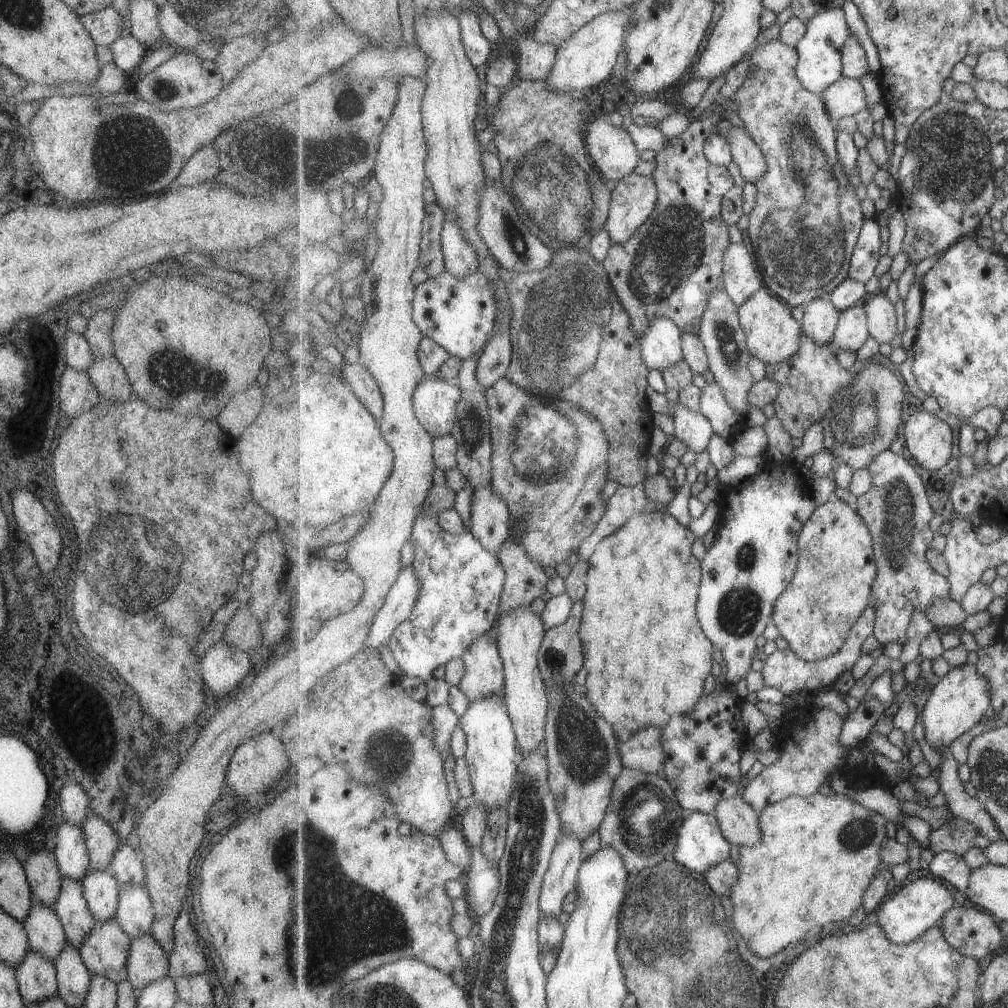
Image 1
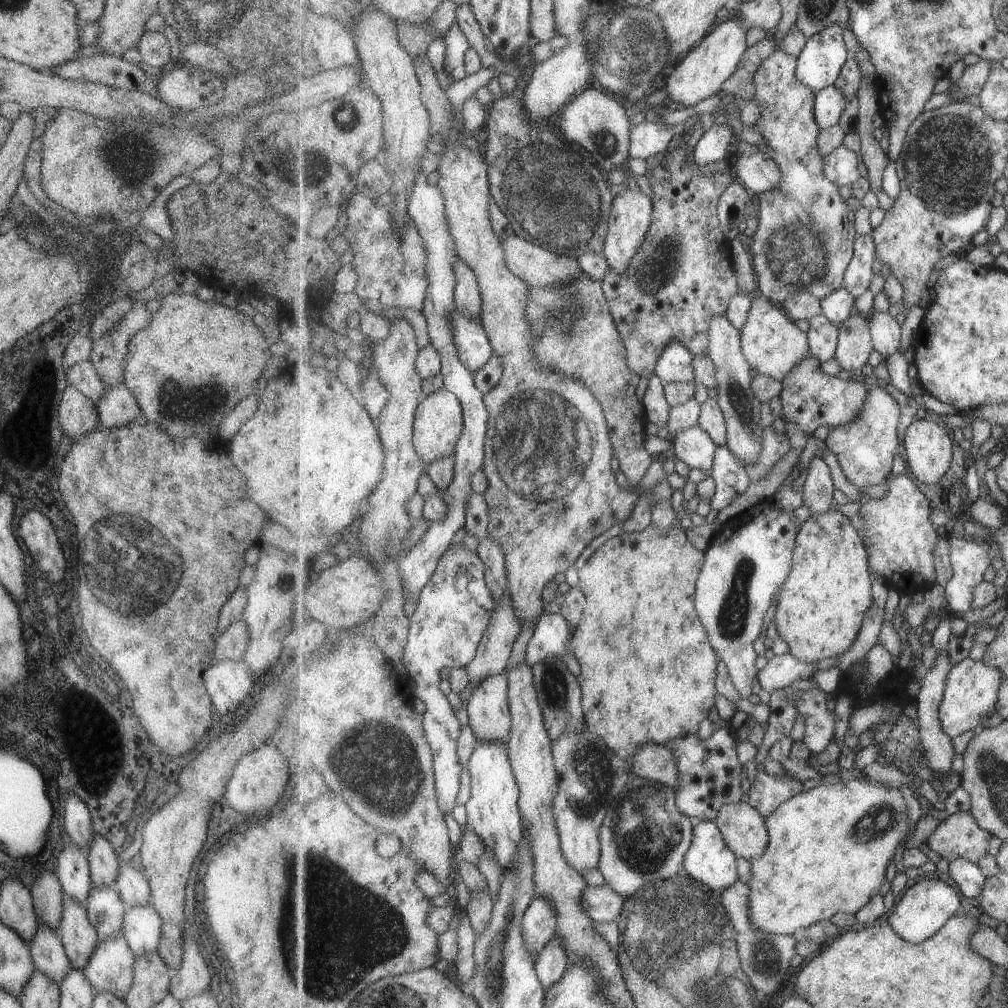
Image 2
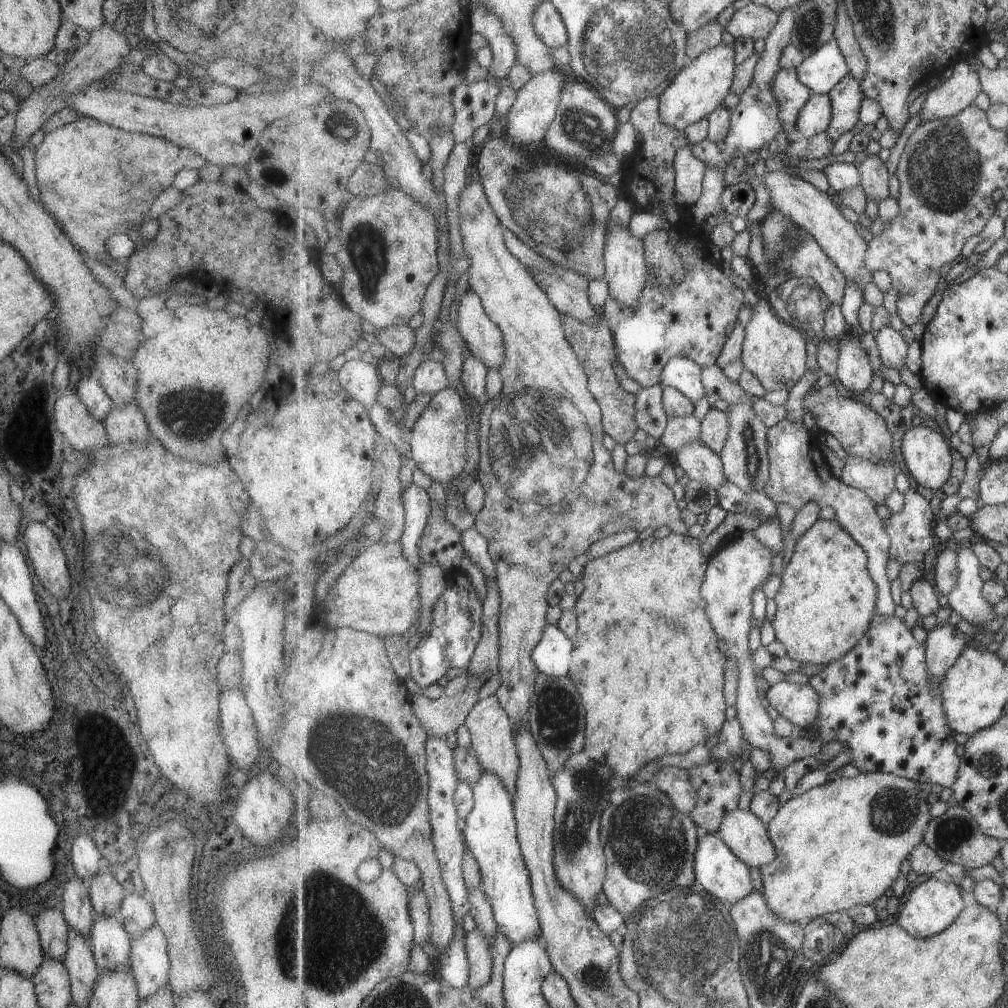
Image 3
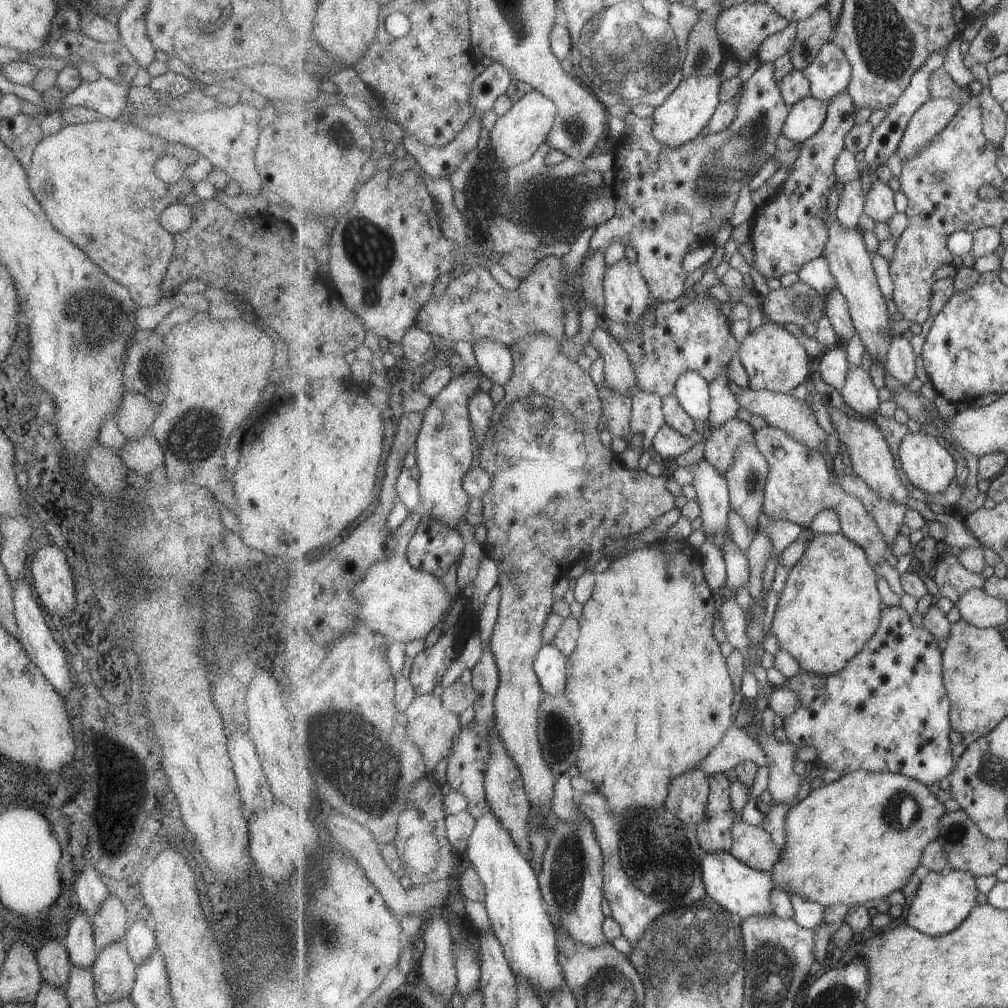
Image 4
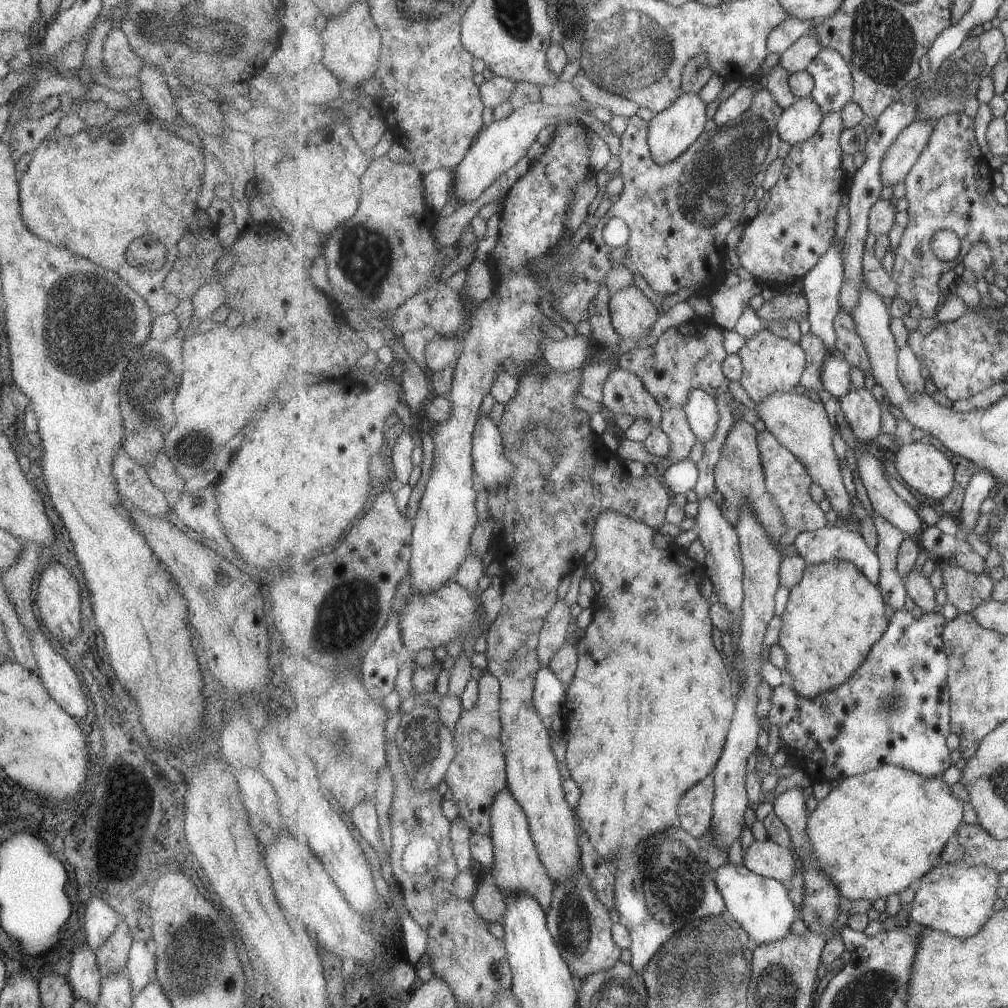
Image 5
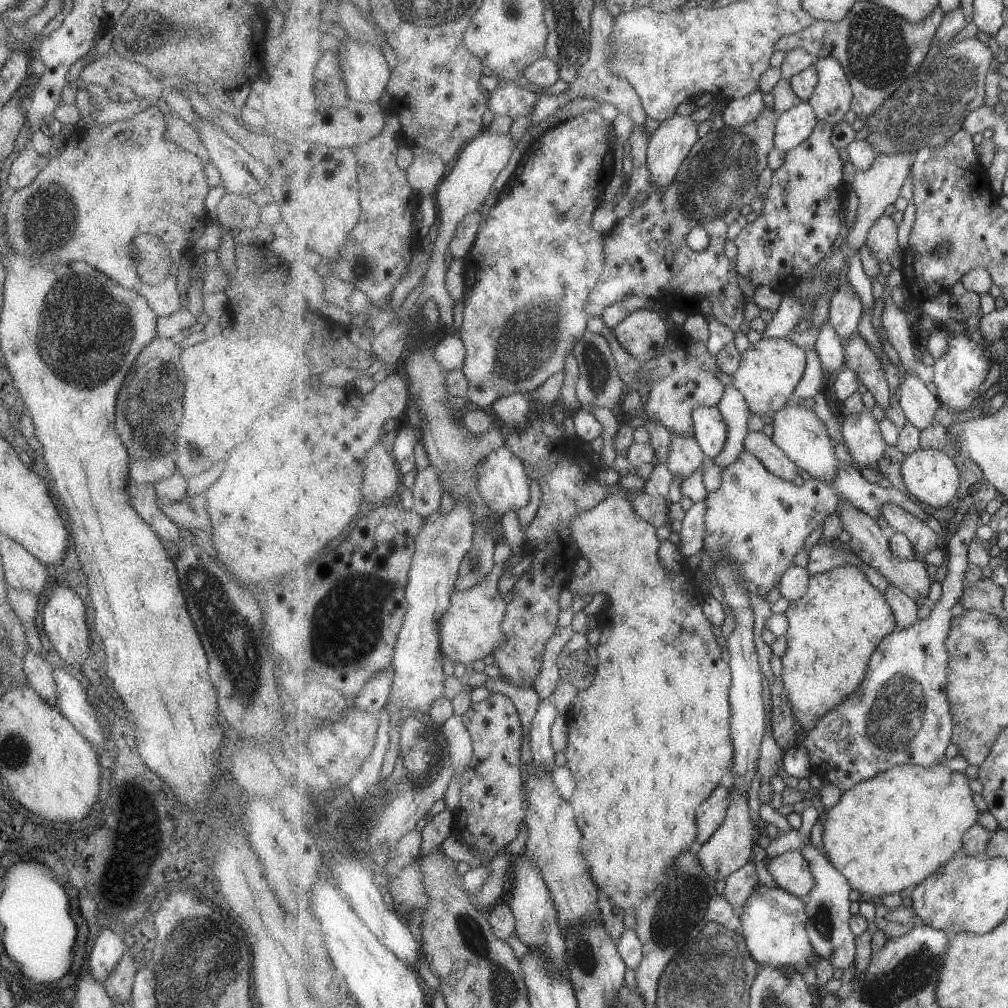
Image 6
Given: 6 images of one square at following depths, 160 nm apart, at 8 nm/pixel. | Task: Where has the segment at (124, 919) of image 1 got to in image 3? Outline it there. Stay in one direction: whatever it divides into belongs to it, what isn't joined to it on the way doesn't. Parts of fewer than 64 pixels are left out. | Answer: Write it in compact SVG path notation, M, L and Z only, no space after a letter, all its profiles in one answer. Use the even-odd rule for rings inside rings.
M155 922L143 934L130 940L128 964L140 999L153 996L156 990L167 985L170 964L166 951L166 938Z

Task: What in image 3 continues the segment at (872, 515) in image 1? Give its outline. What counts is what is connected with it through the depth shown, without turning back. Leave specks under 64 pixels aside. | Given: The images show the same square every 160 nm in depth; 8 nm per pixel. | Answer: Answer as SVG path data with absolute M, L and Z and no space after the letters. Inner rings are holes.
M908 490L905 493L906 505L900 513L891 512L890 518L885 521L887 532L890 534L890 558L895 559L901 564L916 563L925 560L925 554L929 552L929 548L938 547L939 543L933 530L933 513L934 508L929 504L929 500L925 500L921 494L917 494L914 490Z

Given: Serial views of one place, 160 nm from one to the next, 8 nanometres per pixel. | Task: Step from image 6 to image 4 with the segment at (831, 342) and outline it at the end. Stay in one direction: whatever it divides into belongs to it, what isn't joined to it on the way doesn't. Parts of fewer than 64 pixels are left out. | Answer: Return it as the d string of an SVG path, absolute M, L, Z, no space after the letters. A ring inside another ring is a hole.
M862 176L852 183L843 184L843 192L838 203L837 215L840 223L853 230L866 223L866 194L862 186ZM825 256L808 262L800 270L799 279L815 288L825 303L828 302L829 295L839 288L836 276L830 269L829 259Z

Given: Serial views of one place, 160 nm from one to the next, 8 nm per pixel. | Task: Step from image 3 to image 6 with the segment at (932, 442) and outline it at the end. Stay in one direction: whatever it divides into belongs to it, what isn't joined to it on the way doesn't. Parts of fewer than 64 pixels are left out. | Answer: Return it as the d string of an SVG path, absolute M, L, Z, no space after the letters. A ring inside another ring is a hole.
M935 449L922 450L910 454L902 462L903 483L908 492L920 502L935 508L948 506L957 498L961 484L961 473L955 461L944 451Z

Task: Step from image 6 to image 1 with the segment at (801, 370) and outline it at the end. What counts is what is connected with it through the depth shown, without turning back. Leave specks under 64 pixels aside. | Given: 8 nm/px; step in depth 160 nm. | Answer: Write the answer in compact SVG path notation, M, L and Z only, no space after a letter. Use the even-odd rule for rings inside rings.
M767 286L760 288L743 306L740 306L740 321L746 332L750 353L765 365L779 364L793 357L802 345L802 323L791 316L791 306Z

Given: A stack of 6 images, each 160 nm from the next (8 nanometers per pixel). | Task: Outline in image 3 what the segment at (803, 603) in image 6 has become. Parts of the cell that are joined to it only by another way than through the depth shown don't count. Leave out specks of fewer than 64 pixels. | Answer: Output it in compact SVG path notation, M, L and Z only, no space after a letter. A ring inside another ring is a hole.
M819 519L795 544L792 557L781 572L781 585L774 596L774 600L777 604L776 613L772 621L775 638L787 647L788 656L791 659L797 660L800 664L812 662L813 664L828 665L833 661L838 661L849 653L851 649L854 649L859 644L859 641L866 636L867 631L874 622L874 616L877 614L878 586L868 569L867 551L847 532L846 528L843 528L843 525L838 520Z

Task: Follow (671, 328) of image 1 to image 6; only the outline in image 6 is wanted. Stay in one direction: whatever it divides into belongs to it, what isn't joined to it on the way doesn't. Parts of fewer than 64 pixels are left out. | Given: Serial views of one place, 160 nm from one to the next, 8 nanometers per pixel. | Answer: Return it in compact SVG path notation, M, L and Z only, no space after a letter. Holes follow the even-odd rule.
M698 407L694 410L694 437L711 459L717 458L728 439L728 424L719 407Z

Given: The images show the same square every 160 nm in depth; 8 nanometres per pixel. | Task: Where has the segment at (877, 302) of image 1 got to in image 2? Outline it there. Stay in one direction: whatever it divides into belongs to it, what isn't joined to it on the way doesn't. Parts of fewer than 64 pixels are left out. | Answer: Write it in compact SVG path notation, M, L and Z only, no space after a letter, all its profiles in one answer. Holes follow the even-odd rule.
M870 312L868 317L874 338L874 348L884 356L885 360L899 352L899 348L901 348L901 324L888 312Z

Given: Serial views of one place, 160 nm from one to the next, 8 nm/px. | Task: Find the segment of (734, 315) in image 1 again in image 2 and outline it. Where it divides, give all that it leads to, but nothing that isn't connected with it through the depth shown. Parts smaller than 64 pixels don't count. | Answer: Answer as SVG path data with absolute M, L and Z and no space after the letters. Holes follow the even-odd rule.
M727 314L715 317L710 326L710 357L716 366L718 384L718 401L727 419L727 446L743 462L744 465L757 465L764 445L762 425L762 402L752 389L754 377L751 376L751 365L742 351L742 331L735 328Z

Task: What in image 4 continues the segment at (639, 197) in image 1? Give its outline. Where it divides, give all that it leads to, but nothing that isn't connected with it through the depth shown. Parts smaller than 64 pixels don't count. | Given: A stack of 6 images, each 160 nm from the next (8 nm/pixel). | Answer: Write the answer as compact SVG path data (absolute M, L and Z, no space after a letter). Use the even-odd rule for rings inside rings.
M621 258L605 272L607 319L635 324L643 319L653 302L652 293L637 263Z

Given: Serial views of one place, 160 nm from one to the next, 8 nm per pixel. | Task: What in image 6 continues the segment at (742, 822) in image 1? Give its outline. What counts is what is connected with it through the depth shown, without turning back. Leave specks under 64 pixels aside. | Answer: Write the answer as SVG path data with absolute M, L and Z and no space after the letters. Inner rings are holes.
M800 850L787 851L767 862L767 870L779 887L803 900L816 885L811 863Z

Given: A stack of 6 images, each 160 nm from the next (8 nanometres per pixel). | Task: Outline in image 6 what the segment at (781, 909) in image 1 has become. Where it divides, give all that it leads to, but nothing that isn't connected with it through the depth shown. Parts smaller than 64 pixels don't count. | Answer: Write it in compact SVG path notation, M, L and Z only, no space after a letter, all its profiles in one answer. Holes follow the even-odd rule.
M949 764L935 765L925 768L921 765L905 765L889 769L878 774L870 781L862 782L853 789L845 791L839 802L830 810L825 811L828 818L824 824L823 846L829 860L849 879L853 889L861 892L863 897L880 900L881 896L893 892L901 892L905 888L914 888L926 881L934 872L946 865L953 857L959 854L964 845L964 838L970 828L979 820L979 808L973 800L973 790L969 786L969 778L964 772L954 771Z

